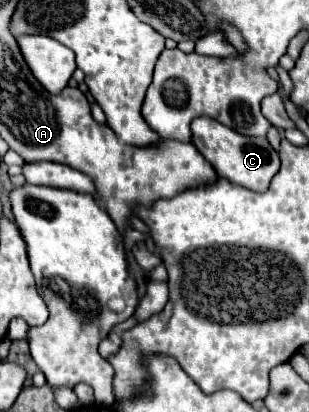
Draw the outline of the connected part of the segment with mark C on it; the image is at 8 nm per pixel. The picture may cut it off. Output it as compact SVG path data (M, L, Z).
M208 116L192 120L192 144L214 166L220 178L228 178L234 184L242 184L254 192L266 192L270 180L280 170L278 152L268 144L266 136L242 136Z

